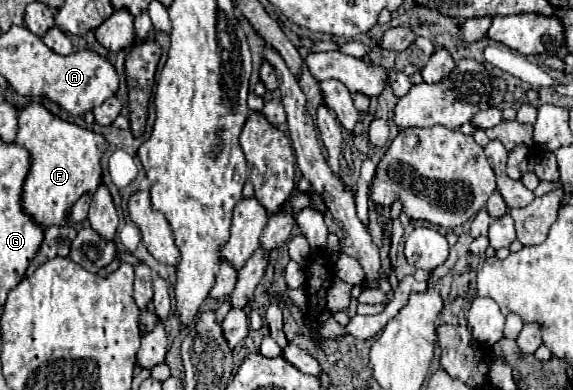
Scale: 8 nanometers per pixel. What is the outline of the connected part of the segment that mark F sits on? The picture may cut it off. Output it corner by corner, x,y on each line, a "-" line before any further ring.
30,101
18,113
16,143
26,147
32,155
32,167
24,183
22,205
28,215
42,227
68,225
68,209
84,193
94,193
100,185
100,159
108,149
104,135
68,123
50,113
42,103

